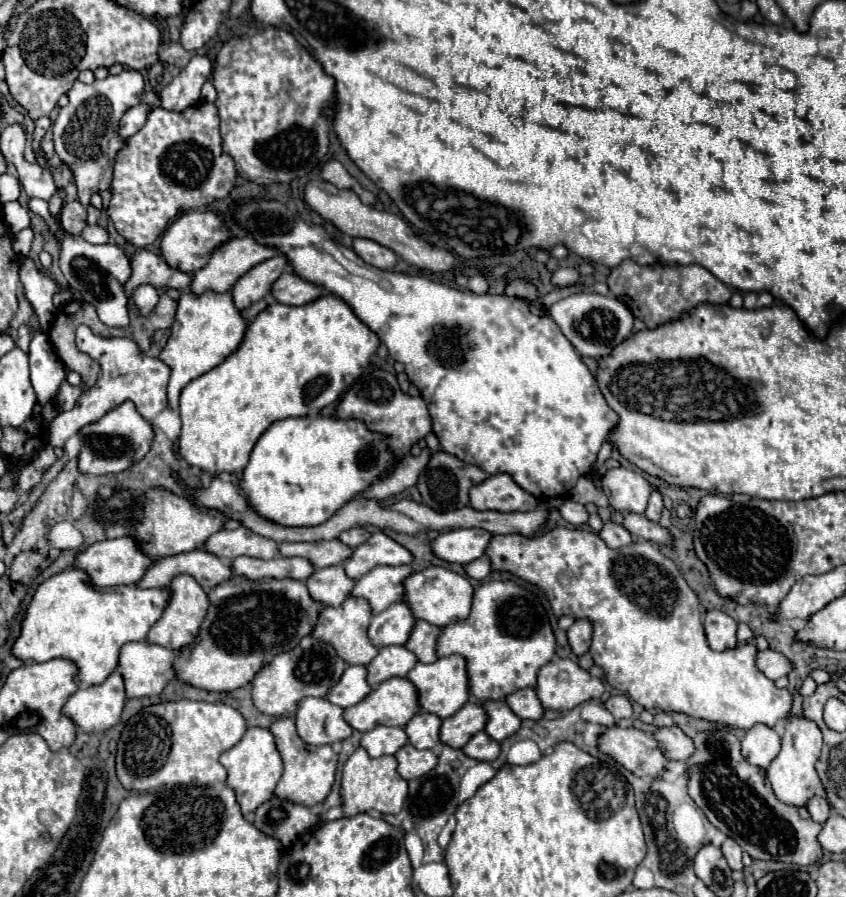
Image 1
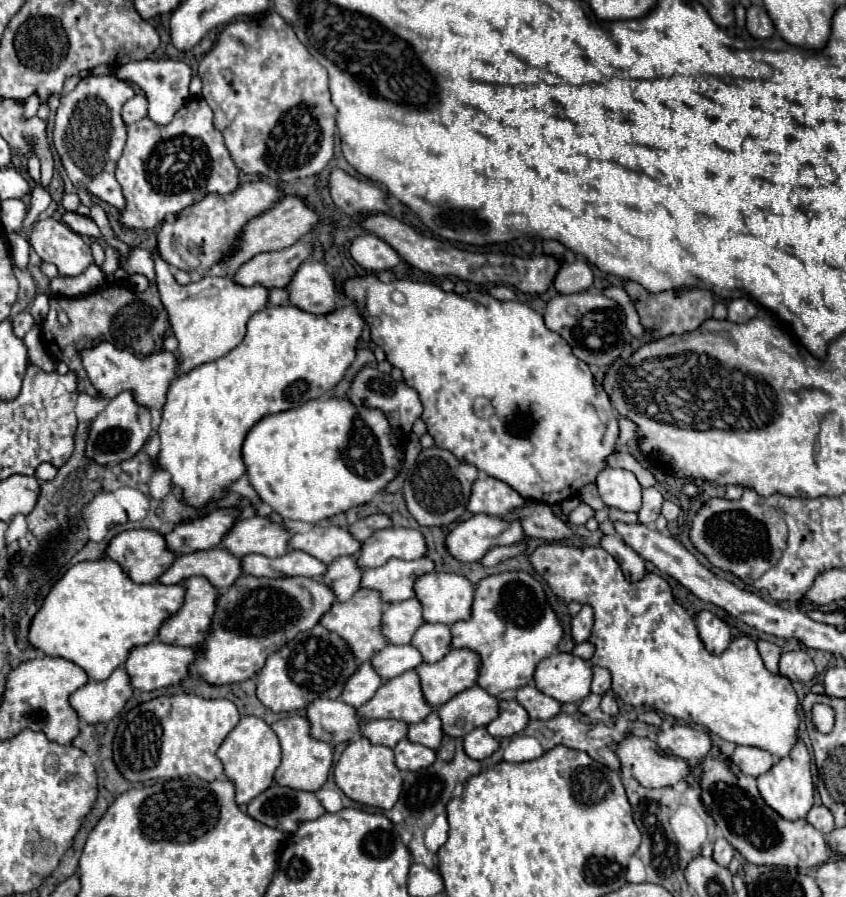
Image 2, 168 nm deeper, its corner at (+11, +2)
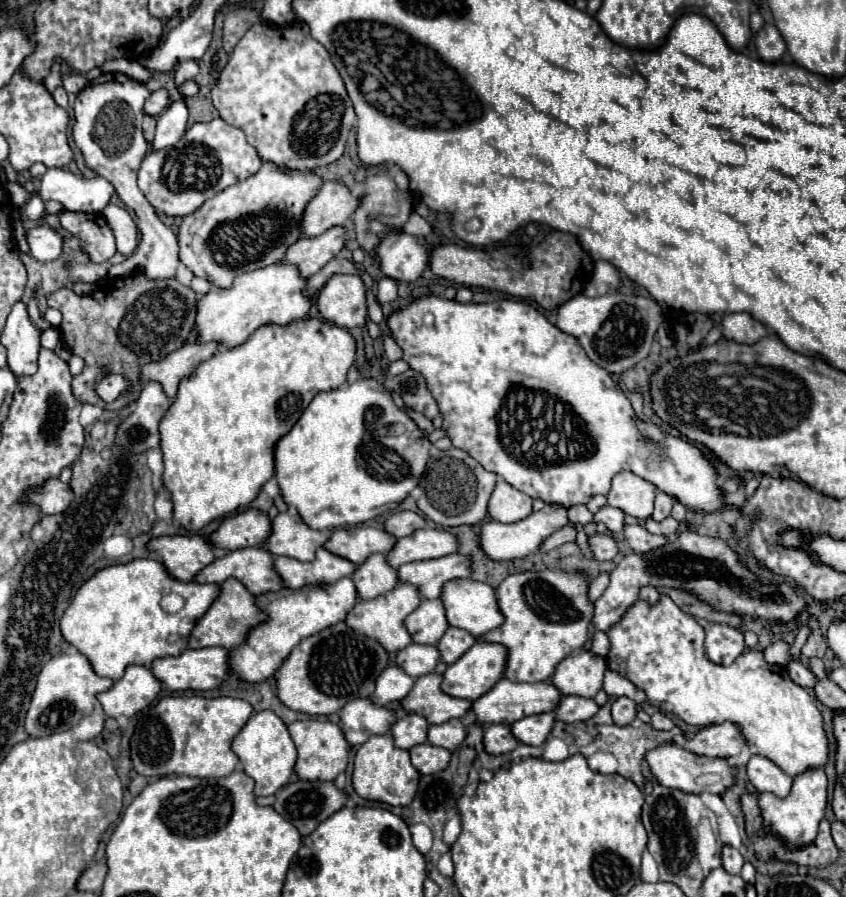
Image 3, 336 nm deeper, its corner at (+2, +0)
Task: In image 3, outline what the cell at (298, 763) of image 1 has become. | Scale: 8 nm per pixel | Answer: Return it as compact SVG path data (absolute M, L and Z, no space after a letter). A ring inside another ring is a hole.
M306 719L306 721L294 721L288 725L290 735L298 749L298 761L296 761L296 773L304 781L334 781L348 765L348 753L350 745L340 729L340 725L330 721L318 721L318 719Z

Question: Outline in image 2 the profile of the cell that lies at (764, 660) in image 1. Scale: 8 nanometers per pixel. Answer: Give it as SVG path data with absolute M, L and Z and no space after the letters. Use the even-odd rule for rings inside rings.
M805 651L783 653L779 659L779 667L781 667L781 675L791 679L791 681L809 683L815 677L813 659Z

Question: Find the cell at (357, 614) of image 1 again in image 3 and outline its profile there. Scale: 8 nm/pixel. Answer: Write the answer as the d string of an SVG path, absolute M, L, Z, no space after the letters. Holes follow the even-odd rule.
M400 583L396 589L376 597L376 599L370 599L370 601L358 601L354 605L354 609L348 613L346 617L346 623L358 631L358 633L364 633L376 641L382 643L382 647L388 651L388 653L394 653L398 649L404 649L406 645L412 643L412 637L410 633L406 631L404 627L404 621L406 617L420 605L420 593L418 589L414 589L414 585L406 585L406 583Z

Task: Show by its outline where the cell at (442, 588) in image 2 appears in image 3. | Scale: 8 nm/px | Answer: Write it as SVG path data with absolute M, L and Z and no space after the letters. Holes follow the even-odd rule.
M454 579L454 581L448 581L448 583L444 585L442 603L444 603L444 607L446 607L448 623L450 623L452 627L458 627L458 629L468 631L468 633L474 635L474 637L486 635L488 631L496 629L496 627L502 625L502 621L504 621L502 611L498 609L496 591L494 591L490 585L480 583L480 581L474 581L474 579Z

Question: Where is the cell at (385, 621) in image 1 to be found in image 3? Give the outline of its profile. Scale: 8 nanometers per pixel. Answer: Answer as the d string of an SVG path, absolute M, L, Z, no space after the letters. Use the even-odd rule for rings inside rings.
M424 599L420 607L406 619L406 629L416 643L436 645L448 627L446 609L440 599Z

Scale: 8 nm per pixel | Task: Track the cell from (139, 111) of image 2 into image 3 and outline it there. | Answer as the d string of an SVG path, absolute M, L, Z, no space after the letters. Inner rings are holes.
M158 89L158 91L154 91L154 93L148 97L144 111L146 111L146 115L156 117L156 115L160 115L168 105L170 105L170 95L168 95L168 91L166 91L166 89Z

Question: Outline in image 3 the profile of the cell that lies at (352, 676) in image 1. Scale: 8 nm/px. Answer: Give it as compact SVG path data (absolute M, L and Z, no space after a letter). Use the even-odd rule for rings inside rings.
M390 665L384 669L384 673L376 681L376 691L372 693L372 701L378 705L388 705L394 701L402 701L414 687L414 681L404 669L398 669L398 665Z

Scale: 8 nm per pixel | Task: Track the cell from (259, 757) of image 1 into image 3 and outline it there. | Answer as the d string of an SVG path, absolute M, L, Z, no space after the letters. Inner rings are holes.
M270 709L258 711L248 719L242 731L234 737L232 751L240 757L244 771L256 781L256 789L254 789L256 797L274 795L280 787L284 787L290 781L290 775L294 773L294 765L296 765L294 741L284 721Z

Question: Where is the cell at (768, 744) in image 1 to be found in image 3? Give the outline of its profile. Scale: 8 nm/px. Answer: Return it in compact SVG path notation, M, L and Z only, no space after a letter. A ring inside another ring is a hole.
M754 755L748 761L748 777L758 793L774 793L776 797L786 797L790 793L792 777L788 777L778 765L766 757Z

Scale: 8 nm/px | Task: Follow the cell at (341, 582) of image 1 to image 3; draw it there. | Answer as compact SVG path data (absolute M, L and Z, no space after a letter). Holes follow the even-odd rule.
M374 553L356 569L352 581L356 583L360 599L374 599L398 585L398 573L394 567L386 565L384 553Z

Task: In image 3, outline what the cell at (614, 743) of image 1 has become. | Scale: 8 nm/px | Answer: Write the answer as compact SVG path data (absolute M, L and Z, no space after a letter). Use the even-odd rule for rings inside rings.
M662 745L654 751L650 751L646 755L646 761L652 769L652 775L658 779L660 785L680 789L684 793L696 793L696 795L698 793L714 793L714 795L720 795L728 787L732 787L734 779L736 779L734 767L726 759L696 755L696 753L690 753L690 751L686 751L678 745Z

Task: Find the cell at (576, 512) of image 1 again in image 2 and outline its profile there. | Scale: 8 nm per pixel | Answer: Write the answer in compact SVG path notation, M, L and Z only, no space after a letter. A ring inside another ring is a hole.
M581 503L577 509L573 509L573 511L567 515L567 519L569 519L571 525L583 525L589 517L593 517L593 513L595 513L595 511L593 511L589 505Z

